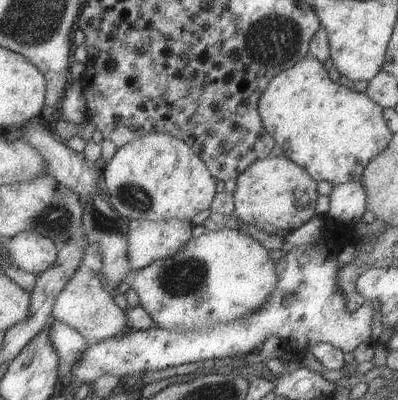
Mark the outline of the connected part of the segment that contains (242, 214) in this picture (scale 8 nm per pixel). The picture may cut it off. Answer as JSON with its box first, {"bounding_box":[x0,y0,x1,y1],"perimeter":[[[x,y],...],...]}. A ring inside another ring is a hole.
{"bounding_box":[232,155,317,236],"perimeter":[[[284,155],[255,160],[235,180],[232,214],[268,234],[286,236],[316,215],[317,182]]]}

